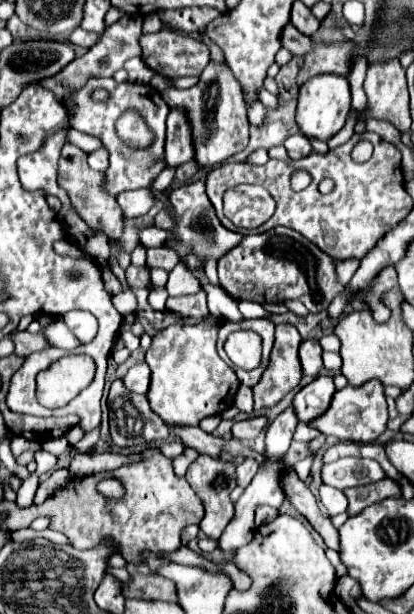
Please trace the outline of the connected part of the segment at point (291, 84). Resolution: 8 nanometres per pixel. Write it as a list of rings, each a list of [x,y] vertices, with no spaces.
[[[295,56],[289,64],[281,66],[277,74],[277,84],[281,90],[279,96],[279,108],[277,110],[267,110],[267,120],[263,128],[253,128],[251,126],[251,138],[249,146],[245,152],[237,154],[235,160],[243,160],[247,154],[251,154],[257,148],[273,148],[283,144],[291,134],[299,132],[299,126],[295,122],[295,108],[297,108],[297,96],[299,96],[299,86],[295,78],[302,66],[303,58]]]

